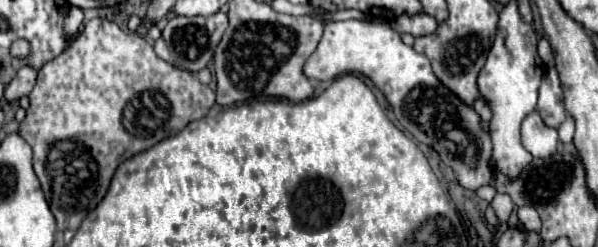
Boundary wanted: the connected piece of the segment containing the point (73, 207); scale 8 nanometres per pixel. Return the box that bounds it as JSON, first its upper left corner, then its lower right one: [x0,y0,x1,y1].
[19,19,215,231]

